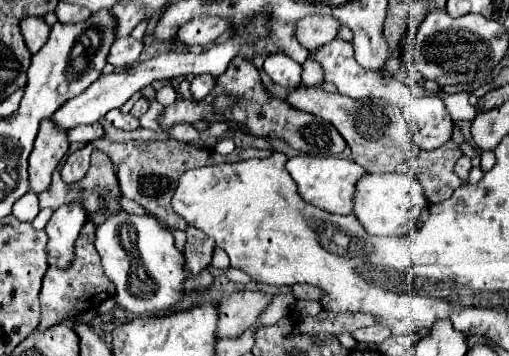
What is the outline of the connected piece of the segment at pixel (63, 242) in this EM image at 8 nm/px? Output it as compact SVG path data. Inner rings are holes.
M64 204L54 210L46 232L48 232L48 262L54 266L68 266L72 260L72 244L80 234L86 220L82 204Z

